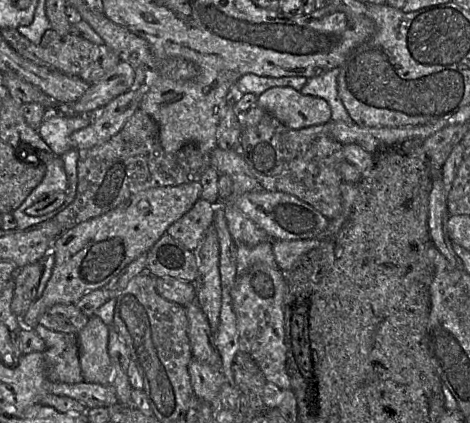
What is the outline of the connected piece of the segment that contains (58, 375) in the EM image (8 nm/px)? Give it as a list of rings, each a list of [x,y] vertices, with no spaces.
[[[37,324],[33,327],[45,343],[46,377],[50,382],[83,381],[78,355],[77,334],[57,332]]]

